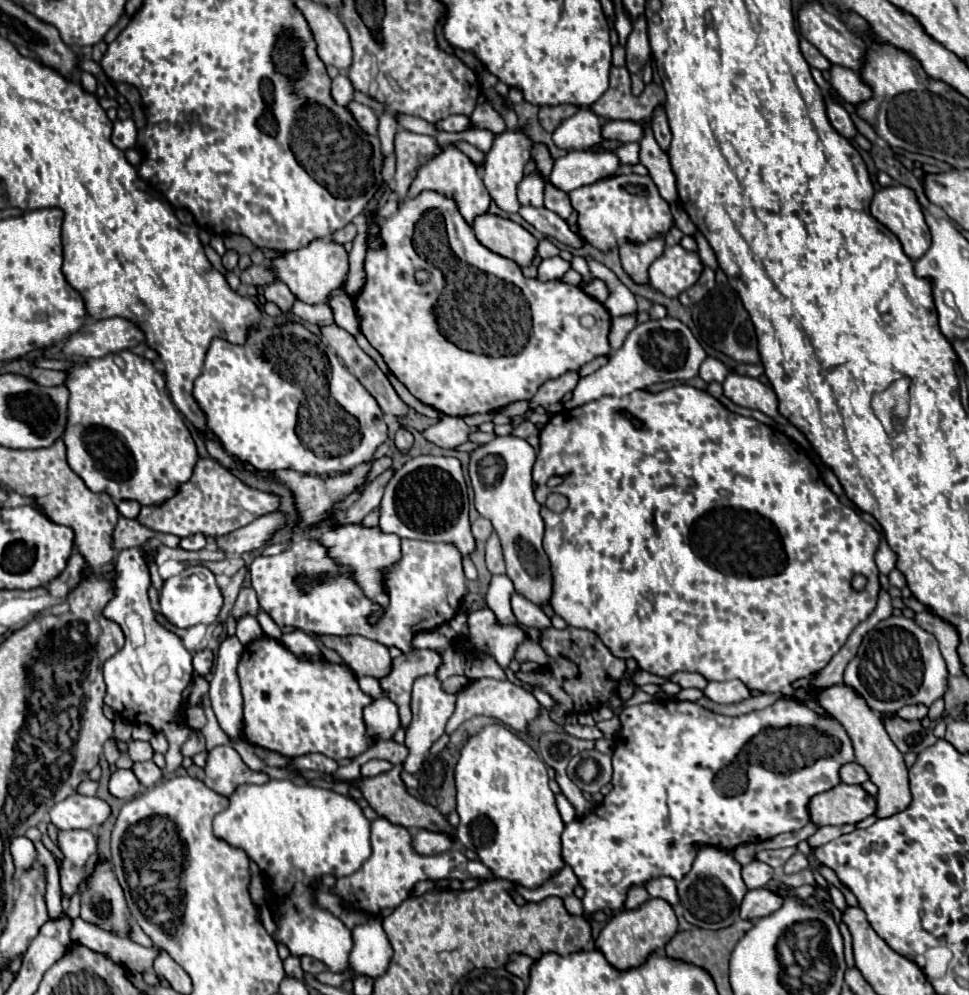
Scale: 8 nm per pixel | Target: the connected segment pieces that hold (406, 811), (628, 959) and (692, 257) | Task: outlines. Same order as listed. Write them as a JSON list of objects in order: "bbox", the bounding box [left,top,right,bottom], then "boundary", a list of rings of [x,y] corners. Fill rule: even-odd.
[{"bbox":[348,766,454,838],"boundary":[[[394,766],[390,772],[382,772],[382,776],[374,776],[374,778],[358,776],[354,780],[348,780],[348,784],[352,788],[360,790],[362,796],[366,798],[366,802],[370,804],[370,808],[374,808],[380,816],[388,818],[392,824],[398,824],[398,826],[404,826],[404,828],[426,828],[426,830],[432,830],[432,832],[446,832],[454,838],[452,826],[434,806],[430,806],[426,802],[420,802],[406,792],[406,786],[400,778],[400,772],[402,772],[402,766]]]},{"bbox":[594,898,678,970],"boundary":[[[654,898],[638,910],[624,910],[616,914],[602,928],[600,936],[594,942],[594,948],[600,950],[614,968],[630,970],[630,968],[644,964],[648,956],[654,954],[656,950],[662,950],[676,932],[678,932],[678,920],[676,920],[672,906],[660,898]]]},{"bbox":[648,244,704,298],"boundary":[[[680,244],[664,248],[664,254],[656,258],[648,270],[652,288],[660,290],[668,298],[676,298],[698,282],[704,264],[698,252],[686,252]]]}]

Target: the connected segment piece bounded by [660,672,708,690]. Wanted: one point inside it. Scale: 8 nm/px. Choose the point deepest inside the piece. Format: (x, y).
(684, 679)

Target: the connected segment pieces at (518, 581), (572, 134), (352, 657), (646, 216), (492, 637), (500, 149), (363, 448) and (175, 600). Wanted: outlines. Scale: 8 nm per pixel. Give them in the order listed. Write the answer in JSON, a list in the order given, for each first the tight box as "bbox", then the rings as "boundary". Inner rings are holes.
[{"bbox":[468,436,552,606],"boundary":[[[496,436],[492,442],[470,454],[468,470],[474,488],[476,510],[492,522],[496,534],[500,536],[506,560],[506,576],[514,582],[518,594],[536,606],[542,606],[548,604],[552,596],[552,572],[548,556],[542,548],[544,522],[532,488],[534,458],[536,452],[526,440],[514,436]]]},{"bbox":[552,108,604,150],"boundary":[[[588,108],[562,120],[552,132],[552,140],[562,150],[598,150],[596,144],[602,142],[600,128],[604,120],[598,118]]]},{"bbox":[314,636,390,678],"boundary":[[[314,636],[320,644],[336,650],[356,676],[382,678],[390,672],[390,652],[384,644],[364,636]]]},{"bbox":[568,174,674,252],"boundary":[[[638,174],[608,176],[608,178],[594,182],[594,184],[580,186],[580,188],[568,192],[568,196],[570,196],[574,210],[578,212],[576,226],[578,226],[580,236],[588,244],[598,248],[600,252],[612,250],[614,246],[618,246],[620,240],[630,240],[632,244],[642,244],[646,240],[666,236],[666,232],[674,226],[670,206],[658,194],[658,188],[650,176],[638,176]],[[626,184],[644,184],[648,188],[648,196],[628,194],[624,190]]]},{"bbox":[458,606,528,668],"boundary":[[[484,606],[476,612],[468,612],[468,636],[458,636],[458,650],[464,652],[484,652],[492,656],[500,668],[508,668],[516,648],[528,636],[518,624],[500,624],[494,612]]]},{"bbox":[484,130,532,214],"boundary":[[[510,130],[510,132],[500,134],[494,140],[492,150],[486,154],[486,166],[484,166],[486,190],[490,192],[492,200],[498,204],[498,208],[508,214],[518,212],[518,208],[520,208],[520,202],[516,198],[516,188],[524,176],[524,166],[530,160],[530,154],[532,154],[532,140],[524,132],[518,132],[518,130]]]},{"bbox":[194,321,388,474],"boundary":[[[291,321],[275,330],[266,326],[252,328],[244,346],[230,344],[222,338],[212,340],[202,374],[194,382],[194,398],[206,414],[208,428],[220,438],[228,454],[250,462],[256,470],[290,468],[306,474],[334,474],[350,470],[362,462],[372,462],[376,448],[388,438],[384,414],[378,408],[378,402],[366,392],[366,388],[362,388],[362,384],[358,384],[338,356],[322,352],[316,344],[319,344],[319,339],[313,333],[302,324]],[[256,386],[266,386],[268,396],[256,398]],[[324,396],[330,406],[328,424],[324,424]]]},{"bbox":[160,566,224,628],"boundary":[[[188,566],[182,574],[166,580],[160,592],[162,614],[178,628],[188,628],[194,624],[212,624],[218,618],[222,604],[224,604],[222,592],[216,584],[214,574],[206,566]]]}]

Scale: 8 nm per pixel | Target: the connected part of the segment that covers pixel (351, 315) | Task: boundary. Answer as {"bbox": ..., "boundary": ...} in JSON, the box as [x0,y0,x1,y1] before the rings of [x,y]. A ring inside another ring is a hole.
{"bbox":[330,294,360,334],"boundary":[[[346,294],[340,296],[332,296],[330,300],[330,308],[334,312],[334,320],[340,328],[344,328],[350,334],[358,334],[360,332],[360,314],[354,308],[354,300]]]}

